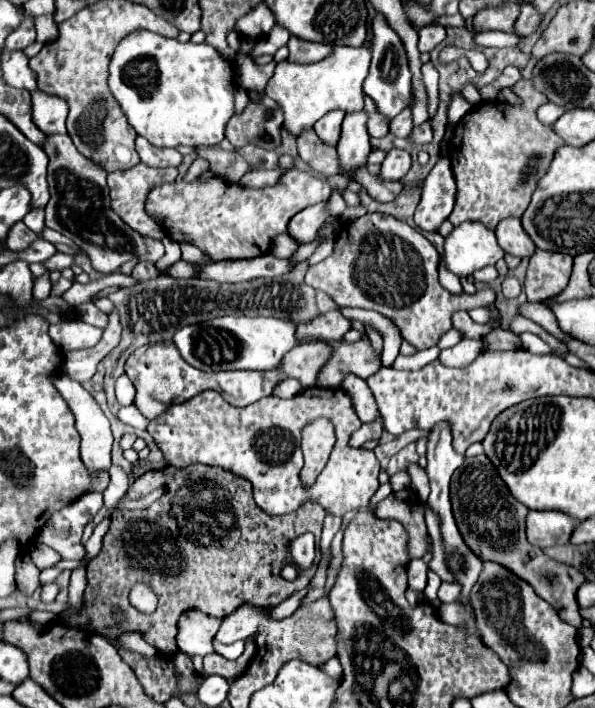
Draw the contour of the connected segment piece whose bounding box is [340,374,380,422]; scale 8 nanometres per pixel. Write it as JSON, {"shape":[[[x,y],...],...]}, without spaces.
{"shape":[[[348,374],[348,378],[344,378],[344,382],[340,382],[340,388],[344,388],[348,392],[348,396],[352,398],[354,410],[362,422],[372,422],[380,416],[376,402],[374,402],[374,396],[362,378]]]}

